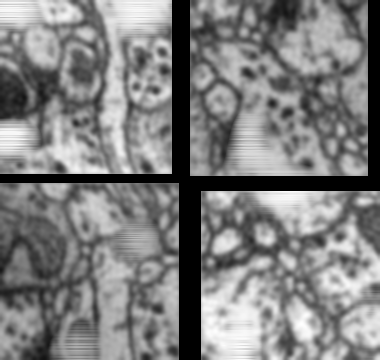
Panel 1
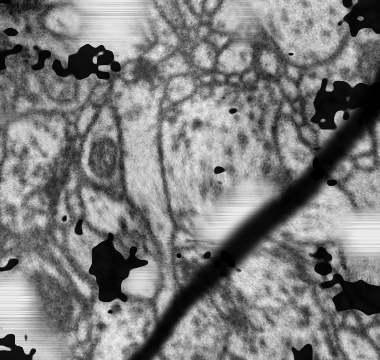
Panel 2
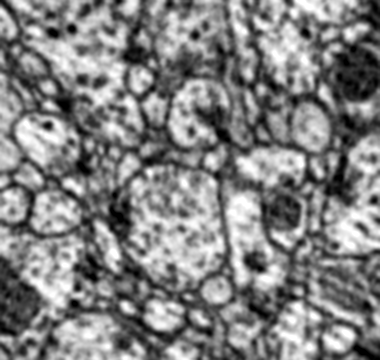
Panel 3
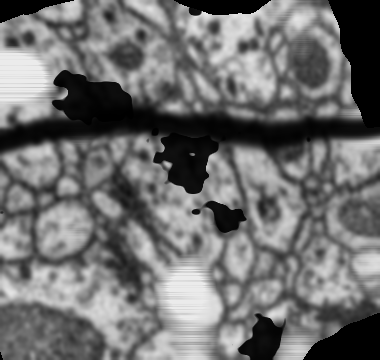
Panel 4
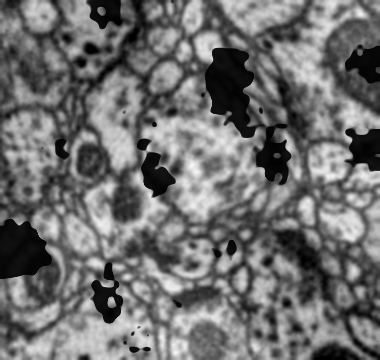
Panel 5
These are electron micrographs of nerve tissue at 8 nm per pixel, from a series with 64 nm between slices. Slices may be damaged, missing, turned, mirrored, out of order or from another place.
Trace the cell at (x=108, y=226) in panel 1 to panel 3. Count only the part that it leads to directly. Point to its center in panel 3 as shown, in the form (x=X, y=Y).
(x=292, y=338)

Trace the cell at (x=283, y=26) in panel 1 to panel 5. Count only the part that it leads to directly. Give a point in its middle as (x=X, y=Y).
(x=338, y=221)

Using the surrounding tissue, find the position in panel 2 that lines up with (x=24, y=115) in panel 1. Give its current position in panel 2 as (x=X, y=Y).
(x=72, y=332)

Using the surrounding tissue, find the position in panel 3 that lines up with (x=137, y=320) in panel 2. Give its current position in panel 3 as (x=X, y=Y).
(x=278, y=51)

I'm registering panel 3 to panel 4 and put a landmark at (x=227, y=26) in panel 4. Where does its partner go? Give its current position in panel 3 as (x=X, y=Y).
(x=283, y=4)

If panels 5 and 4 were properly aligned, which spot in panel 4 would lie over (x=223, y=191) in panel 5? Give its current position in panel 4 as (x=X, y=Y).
(x=155, y=146)

